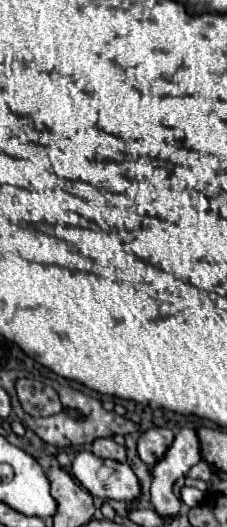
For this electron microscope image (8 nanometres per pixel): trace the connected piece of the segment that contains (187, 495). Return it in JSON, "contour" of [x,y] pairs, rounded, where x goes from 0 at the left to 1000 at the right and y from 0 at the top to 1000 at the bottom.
{"contour":[[[802,924],[793,939],[802,939],[802,951],[811,951],[828,962],[863,962],[863,958],[881,958],[881,951],[899,947],[899,935],[872,932],[863,924]]]}

